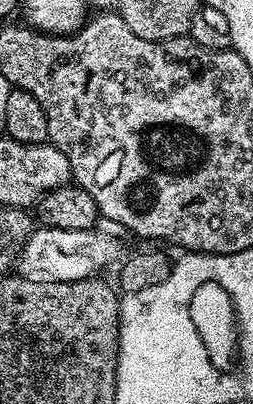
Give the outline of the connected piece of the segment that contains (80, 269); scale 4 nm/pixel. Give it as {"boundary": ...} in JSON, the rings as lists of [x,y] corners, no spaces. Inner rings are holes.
{"boundary":[[[35,228],[28,243],[22,249],[20,273],[33,281],[79,281],[101,274],[105,265],[118,257],[118,241],[110,233],[98,233],[97,228],[84,231]]]}

